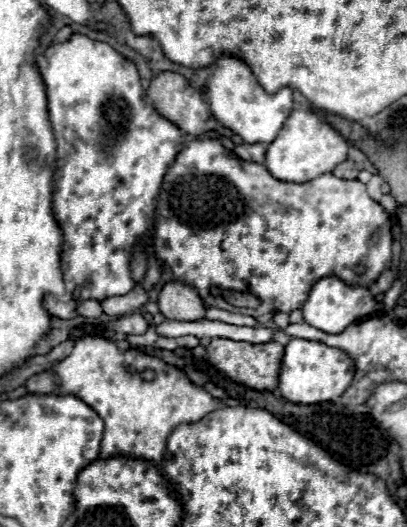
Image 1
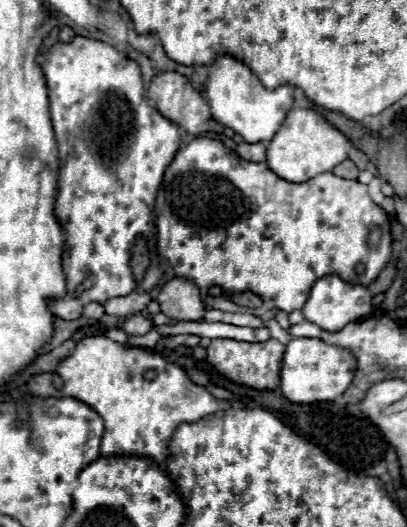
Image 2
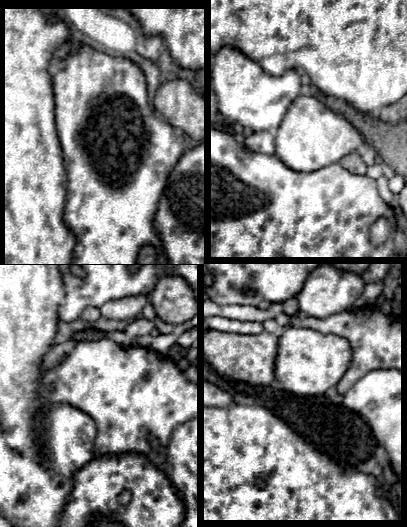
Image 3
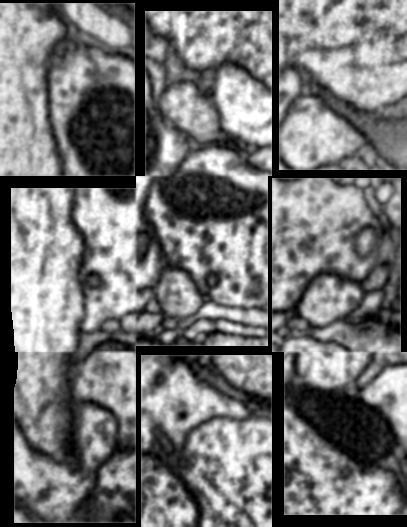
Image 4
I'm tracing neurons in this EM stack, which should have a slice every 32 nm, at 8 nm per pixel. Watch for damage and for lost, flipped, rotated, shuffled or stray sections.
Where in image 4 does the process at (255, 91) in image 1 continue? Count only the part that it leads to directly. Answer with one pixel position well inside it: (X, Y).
(251, 112)

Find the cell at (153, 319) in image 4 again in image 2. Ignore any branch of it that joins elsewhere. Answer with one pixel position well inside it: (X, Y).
(134, 326)

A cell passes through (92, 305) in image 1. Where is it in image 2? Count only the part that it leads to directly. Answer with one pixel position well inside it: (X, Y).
(93, 311)

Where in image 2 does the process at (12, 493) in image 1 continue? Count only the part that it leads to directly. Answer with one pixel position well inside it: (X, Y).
(30, 474)

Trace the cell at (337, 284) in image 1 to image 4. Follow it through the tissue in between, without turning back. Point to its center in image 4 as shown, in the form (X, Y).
(329, 299)

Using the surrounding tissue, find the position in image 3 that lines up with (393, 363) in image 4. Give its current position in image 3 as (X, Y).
(373, 367)

